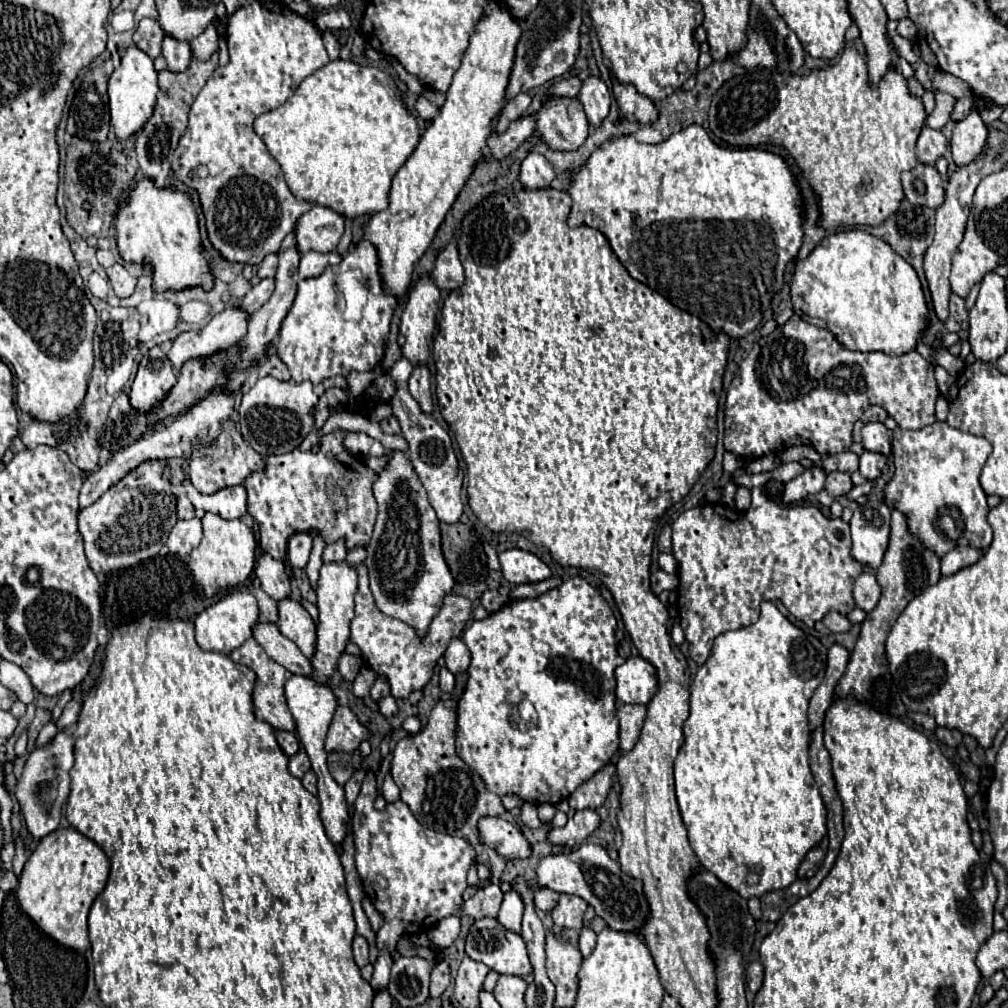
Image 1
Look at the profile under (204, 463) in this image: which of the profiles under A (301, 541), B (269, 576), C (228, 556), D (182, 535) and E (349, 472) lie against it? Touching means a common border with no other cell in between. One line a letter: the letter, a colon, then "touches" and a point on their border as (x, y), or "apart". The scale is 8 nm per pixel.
A: apart
B: apart
C: apart
D: apart
E: touches (255, 471)

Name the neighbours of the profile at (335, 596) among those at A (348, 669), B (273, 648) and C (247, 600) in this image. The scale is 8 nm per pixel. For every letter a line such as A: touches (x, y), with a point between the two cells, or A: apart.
A: touches (338, 660)
B: touches (311, 667)
C: apart

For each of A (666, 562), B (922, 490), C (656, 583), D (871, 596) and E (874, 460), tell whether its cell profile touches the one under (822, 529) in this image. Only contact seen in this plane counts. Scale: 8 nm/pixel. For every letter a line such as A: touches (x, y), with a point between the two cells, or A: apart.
A: touches (676, 560)
B: apart
C: touches (678, 581)
D: touches (853, 586)
E: apart

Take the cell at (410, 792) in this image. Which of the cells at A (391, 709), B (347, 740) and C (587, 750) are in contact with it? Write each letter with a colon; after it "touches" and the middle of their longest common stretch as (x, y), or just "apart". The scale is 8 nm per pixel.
A: apart
B: apart
C: touches (465, 761)

